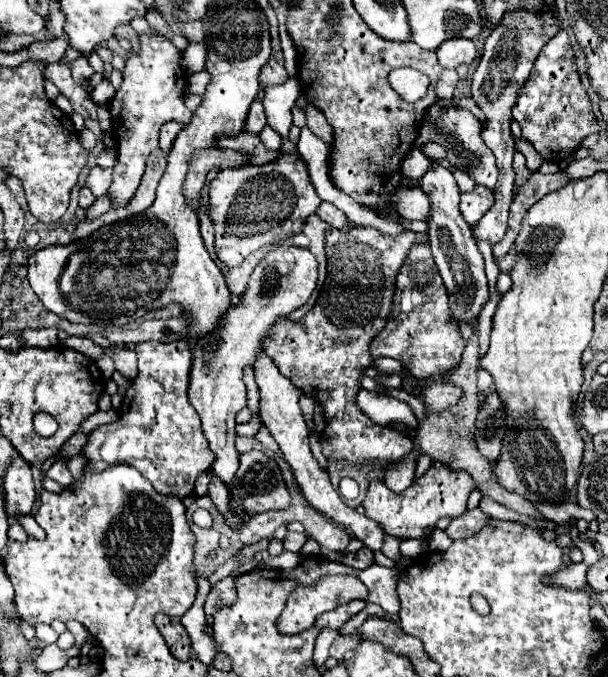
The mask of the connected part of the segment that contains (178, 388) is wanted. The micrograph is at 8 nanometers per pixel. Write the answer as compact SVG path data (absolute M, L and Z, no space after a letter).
M183 339L173 343L145 341L135 347L139 375L123 395L119 421L101 425L83 447L87 455L85 471L103 471L111 465L127 463L137 467L161 495L187 497L193 493L195 479L209 471L215 457L201 433L197 411L189 405L189 367L193 363L191 345Z

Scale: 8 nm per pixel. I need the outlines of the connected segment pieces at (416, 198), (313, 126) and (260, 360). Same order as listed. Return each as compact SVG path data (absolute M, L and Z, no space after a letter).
M398 187L393 193L393 209L405 219L427 221L431 203L421 188Z
M309 105L305 109L305 115L307 115L307 127L317 135L321 137L325 143L331 143L333 141L333 127L325 121L325 115L315 107L315 105Z
M259 353L253 369L255 369L255 381L257 381L259 391L261 391L261 409L259 409L259 415L263 419L263 425L269 429L269 433L273 435L273 439L279 443L279 449L283 451L287 463L293 467L295 479L297 479L303 495L307 497L307 501L317 511L321 511L323 515L327 515L327 517L335 519L337 523L345 525L347 529L351 529L355 533L355 537L363 541L365 547L369 547L373 551L379 551L381 545L383 545L383 529L375 521L367 519L365 515L359 515L355 509L349 509L343 503L341 495L335 493L335 489L333 489L333 485L329 481L327 471L323 471L319 467L319 463L315 461L315 457L311 455L311 449L309 449L309 431L307 431L301 407L299 407L301 391L287 377L283 377L279 373L275 361L269 355L265 355L265 353Z

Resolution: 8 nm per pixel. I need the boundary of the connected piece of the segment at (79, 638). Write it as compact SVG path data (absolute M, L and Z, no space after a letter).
M69 621L66 626L70 632L73 632L75 644L83 644L89 639L88 631L79 622Z

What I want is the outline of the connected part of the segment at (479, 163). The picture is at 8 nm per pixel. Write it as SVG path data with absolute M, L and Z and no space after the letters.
M453 105L445 107L441 111L441 117L437 117L437 121L427 121L427 119L429 117L425 117L423 127L421 127L413 147L421 147L429 141L435 141L435 143L443 145L447 149L447 159L449 159L451 165L457 165L461 171L467 171L475 183L485 185L489 189L495 189L499 169L495 165L493 151L485 145L485 141L481 141L483 123L473 113L469 113L467 109L459 109L459 107L453 107Z

